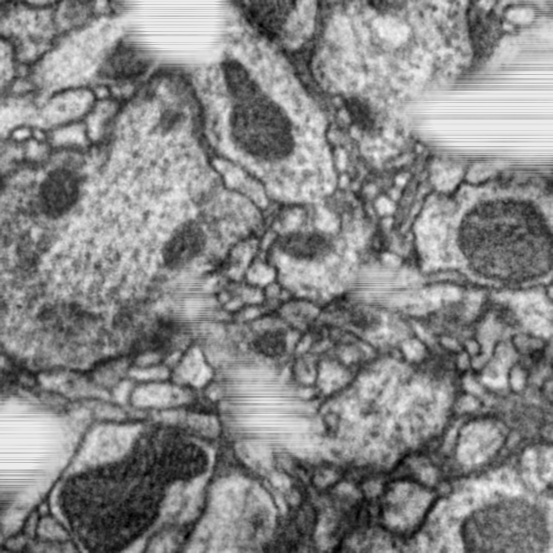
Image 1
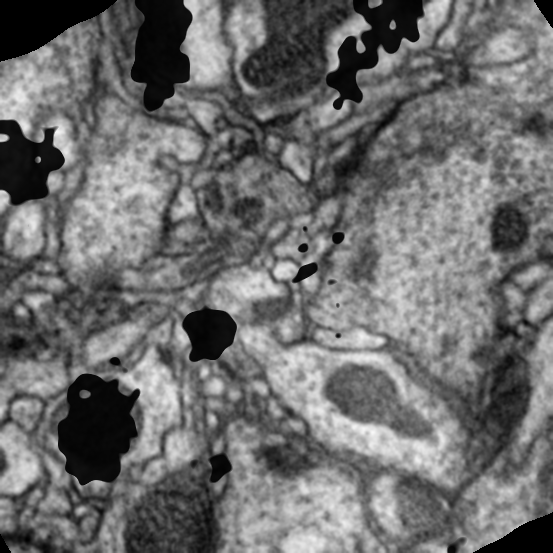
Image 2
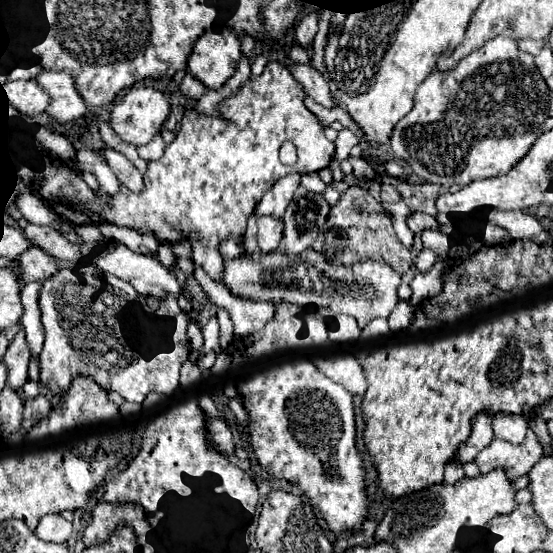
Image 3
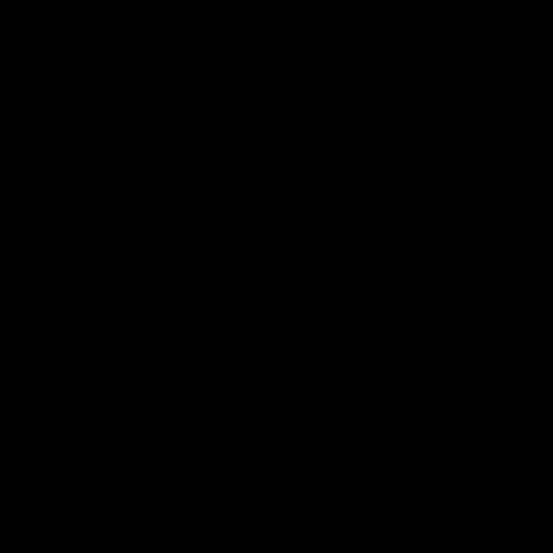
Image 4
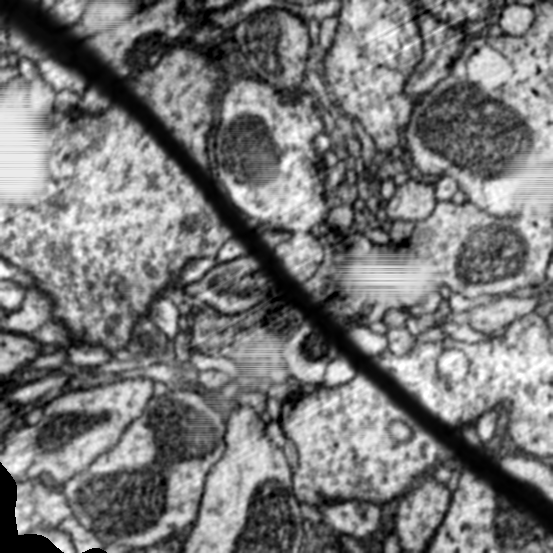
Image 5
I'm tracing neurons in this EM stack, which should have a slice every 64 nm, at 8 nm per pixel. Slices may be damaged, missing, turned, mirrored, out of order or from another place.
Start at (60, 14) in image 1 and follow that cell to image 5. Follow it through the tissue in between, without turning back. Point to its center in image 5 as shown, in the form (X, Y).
(69, 8)

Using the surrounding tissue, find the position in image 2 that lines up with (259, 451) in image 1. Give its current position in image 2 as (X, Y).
(204, 111)

